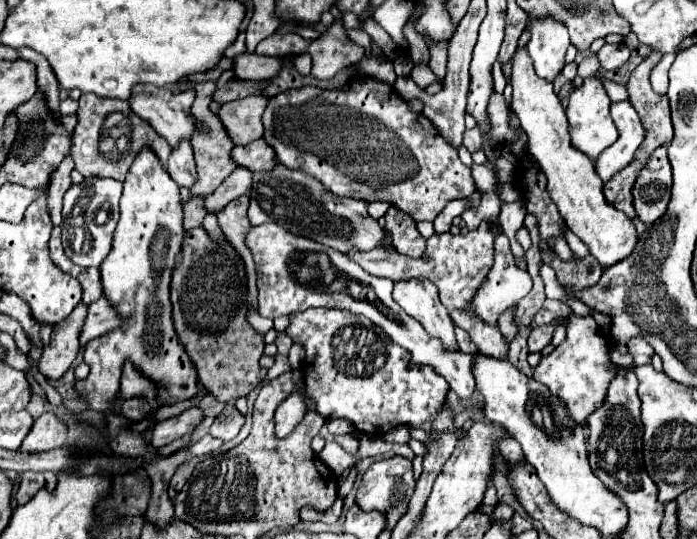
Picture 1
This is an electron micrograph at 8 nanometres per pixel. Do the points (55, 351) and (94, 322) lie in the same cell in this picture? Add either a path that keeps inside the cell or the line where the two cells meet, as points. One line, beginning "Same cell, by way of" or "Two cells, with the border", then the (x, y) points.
Two cells, with the border (80, 346), (80, 342), (78, 342), (80, 335), (80, 326), (83, 326), (84, 318), (87, 316), (88, 306)

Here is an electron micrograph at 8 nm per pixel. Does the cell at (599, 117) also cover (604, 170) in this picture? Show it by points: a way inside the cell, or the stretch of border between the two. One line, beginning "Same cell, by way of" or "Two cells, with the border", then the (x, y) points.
Two cells, with the border (595, 161), (618, 138), (618, 131), (610, 114), (612, 103)

